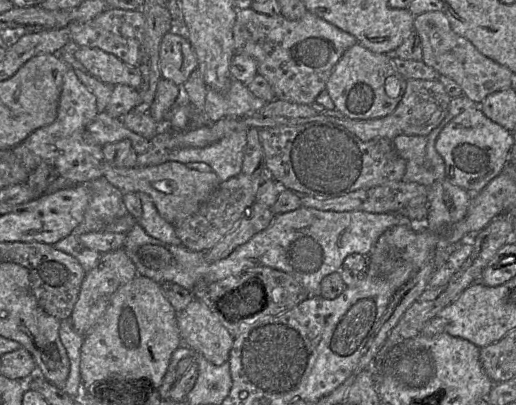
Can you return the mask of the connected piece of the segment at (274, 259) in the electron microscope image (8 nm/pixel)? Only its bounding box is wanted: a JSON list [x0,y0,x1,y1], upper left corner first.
[124,207,410,295]

